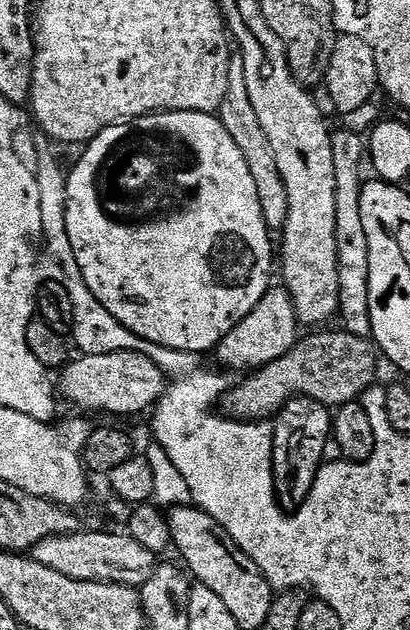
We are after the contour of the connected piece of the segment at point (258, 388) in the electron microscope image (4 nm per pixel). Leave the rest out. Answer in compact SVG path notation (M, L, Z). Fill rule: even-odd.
M343 330L326 331L307 333L310 335L301 337L294 349L286 352L286 356L245 377L248 378L245 382L237 386L235 383L222 399L223 413L241 422L258 422L279 414L280 409L295 398L317 400L331 410L357 401L378 378L375 345L369 339L356 337Z

